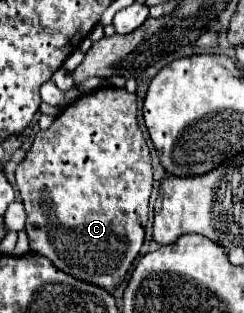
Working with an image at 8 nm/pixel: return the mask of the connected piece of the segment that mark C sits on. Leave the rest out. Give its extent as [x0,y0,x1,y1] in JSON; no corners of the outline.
[17,87,153,291]

